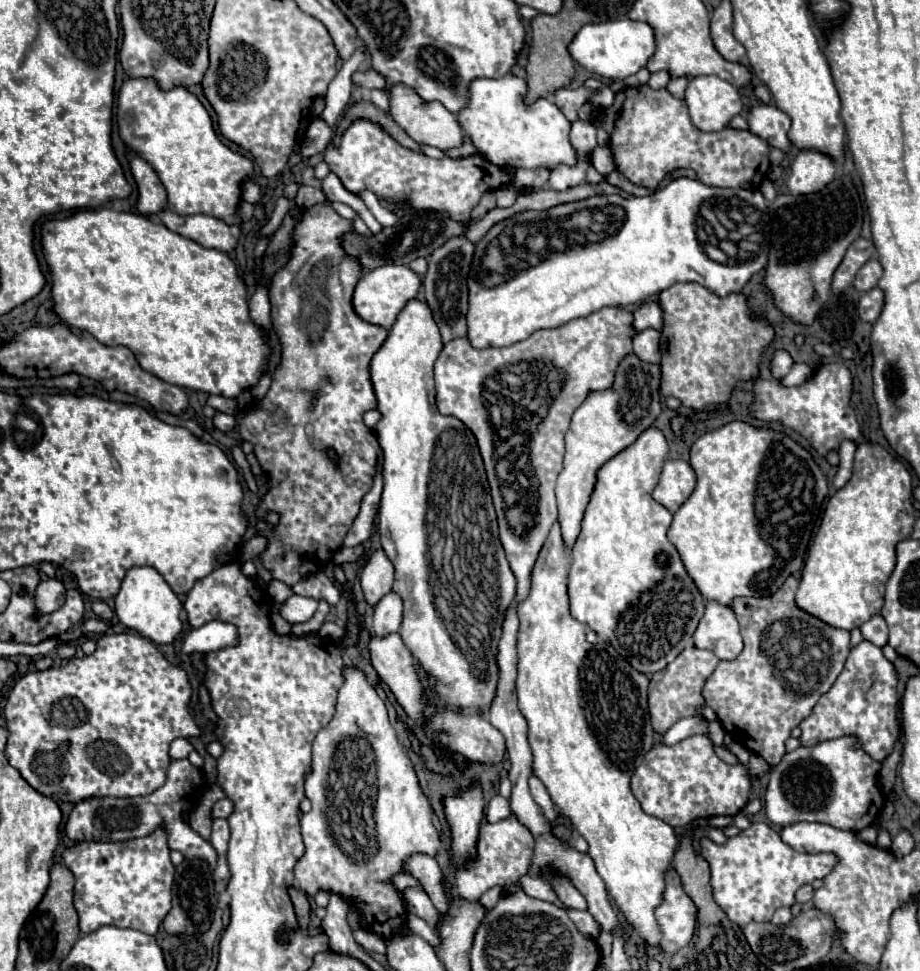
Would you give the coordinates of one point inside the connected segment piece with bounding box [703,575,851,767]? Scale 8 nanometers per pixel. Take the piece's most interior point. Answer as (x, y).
(791, 658)

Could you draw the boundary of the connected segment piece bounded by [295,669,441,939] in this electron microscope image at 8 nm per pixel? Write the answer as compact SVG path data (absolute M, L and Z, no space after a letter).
M345 669L337 713L313 743L313 763L309 777L305 779L305 797L311 801L313 809L301 817L305 855L295 865L299 889L309 897L315 897L317 891L341 895L359 911L363 929L383 939L391 939L405 927L409 913L405 895L393 885L393 877L405 873L405 861L411 855L423 853L435 857L441 841L431 821L429 801L419 787L413 765L403 751L393 725L389 723L385 703L357 669Z

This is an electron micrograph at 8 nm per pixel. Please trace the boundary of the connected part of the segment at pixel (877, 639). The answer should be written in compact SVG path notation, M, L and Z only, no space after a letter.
M873 615L869 621L865 621L861 627L861 633L867 641L875 643L877 647L883 647L887 643L887 623L881 615Z

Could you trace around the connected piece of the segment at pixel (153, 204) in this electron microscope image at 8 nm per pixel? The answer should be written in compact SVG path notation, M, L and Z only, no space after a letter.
M129 151L127 153L129 159L129 167L131 167L131 175L137 183L137 211L143 215L153 215L157 211L161 211L167 203L167 195L163 191L163 183L159 183L159 177L155 175L155 171L151 169L151 165L141 159L137 153Z

